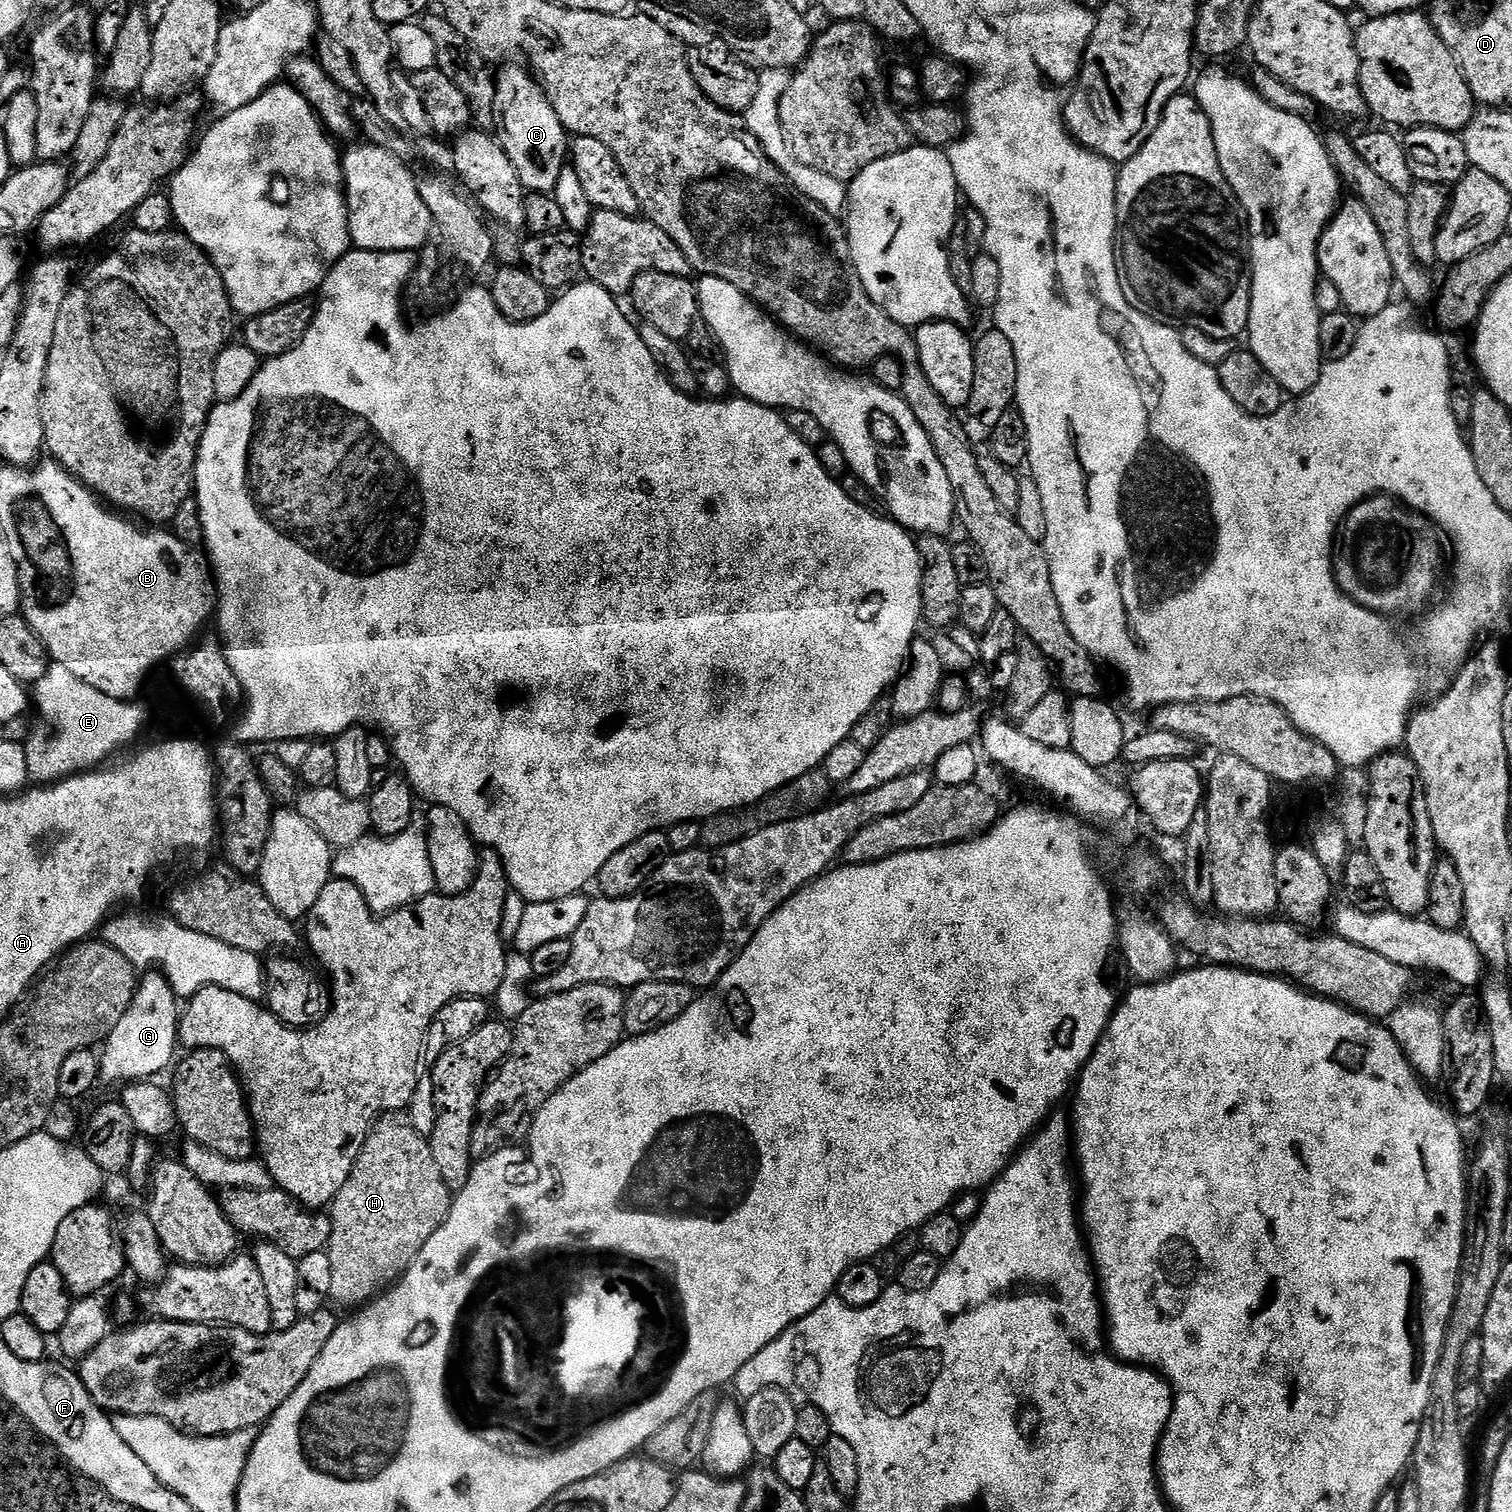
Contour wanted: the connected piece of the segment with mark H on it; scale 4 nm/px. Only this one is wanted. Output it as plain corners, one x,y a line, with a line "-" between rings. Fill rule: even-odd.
385,1114
372,1126
364,1140
364,1153
356,1159
346,1186
332,1199
332,1237
327,1246
334,1266
331,1299
340,1304
363,1306
388,1291
407,1272
422,1246
430,1242
434,1230
452,1213
453,1189
448,1187
438,1162
434,1160
429,1137
421,1134
404,1114

